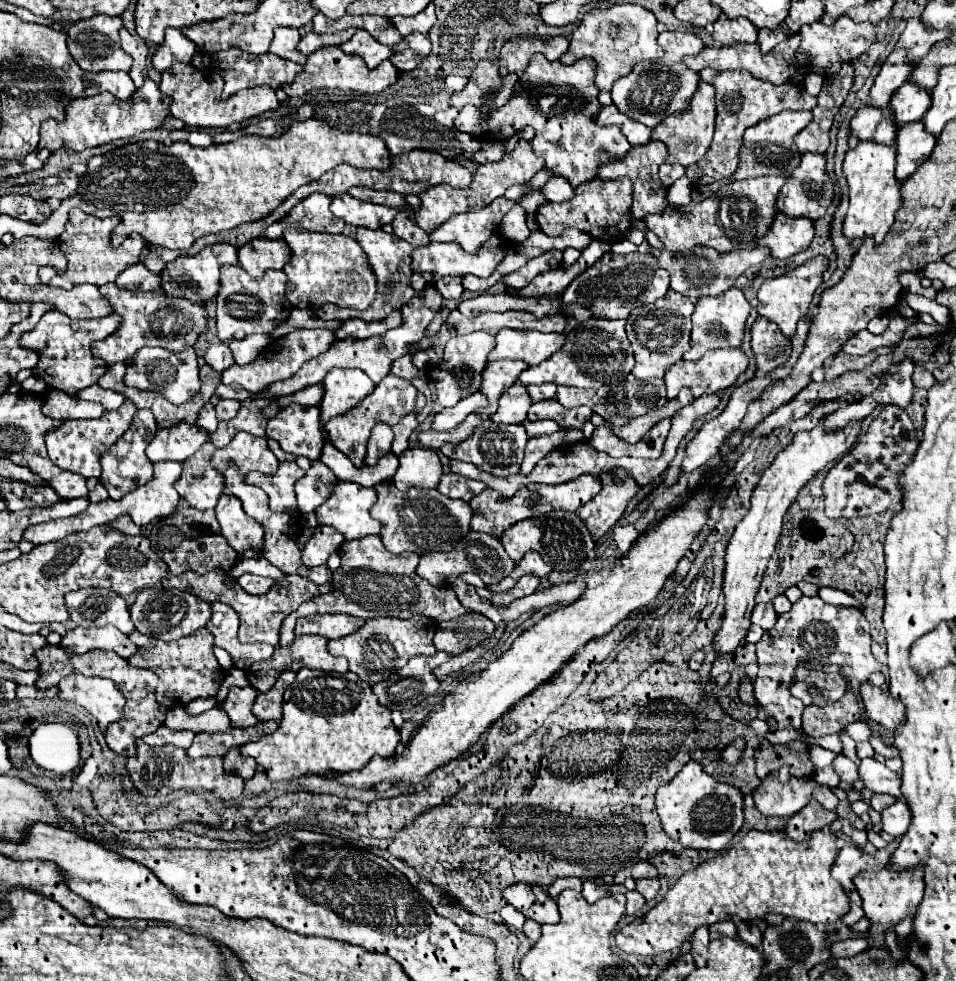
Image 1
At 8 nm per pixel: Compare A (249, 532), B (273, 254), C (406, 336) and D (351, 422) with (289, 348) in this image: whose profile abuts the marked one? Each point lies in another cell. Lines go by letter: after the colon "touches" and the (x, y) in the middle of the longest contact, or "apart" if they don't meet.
A: apart
B: apart
C: touches (298, 368)
D: apart

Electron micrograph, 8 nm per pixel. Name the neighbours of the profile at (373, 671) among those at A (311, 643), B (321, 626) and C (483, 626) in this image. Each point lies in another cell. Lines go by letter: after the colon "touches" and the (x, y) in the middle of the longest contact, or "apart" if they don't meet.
A: touches (337, 655)
B: touches (348, 634)
C: touches (433, 639)

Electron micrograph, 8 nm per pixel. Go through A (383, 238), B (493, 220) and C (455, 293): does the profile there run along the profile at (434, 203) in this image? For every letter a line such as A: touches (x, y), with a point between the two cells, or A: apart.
A: apart
B: touches (464, 212)
C: apart

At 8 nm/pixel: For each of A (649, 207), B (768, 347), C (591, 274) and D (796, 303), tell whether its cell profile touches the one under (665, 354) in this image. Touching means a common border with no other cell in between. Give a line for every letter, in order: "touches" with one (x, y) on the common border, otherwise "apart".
A: apart
B: apart
C: touches (647, 303)
D: apart

